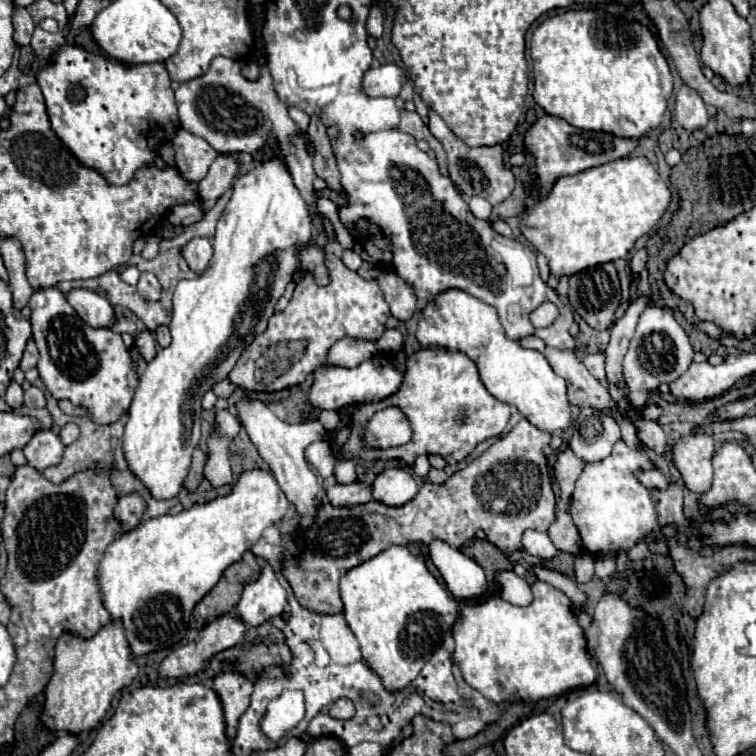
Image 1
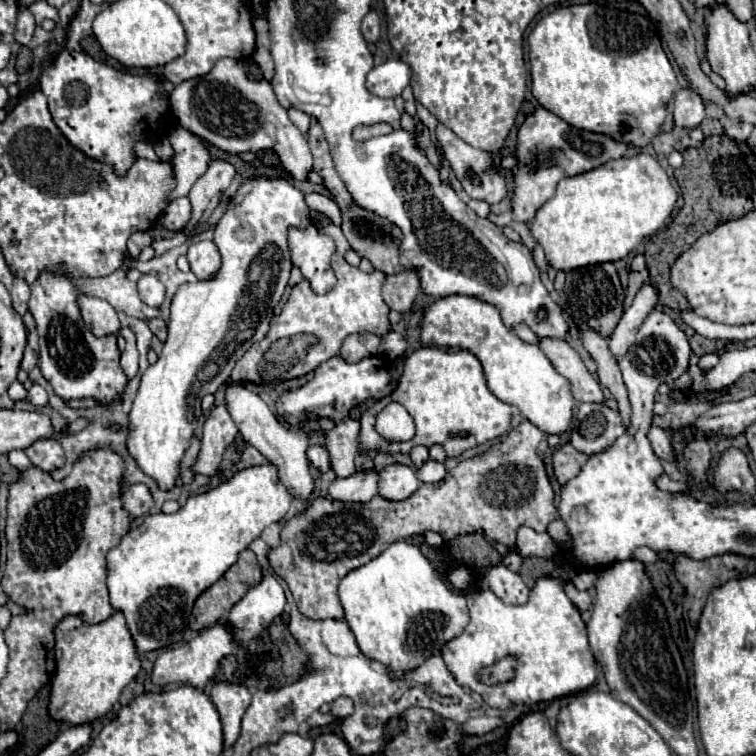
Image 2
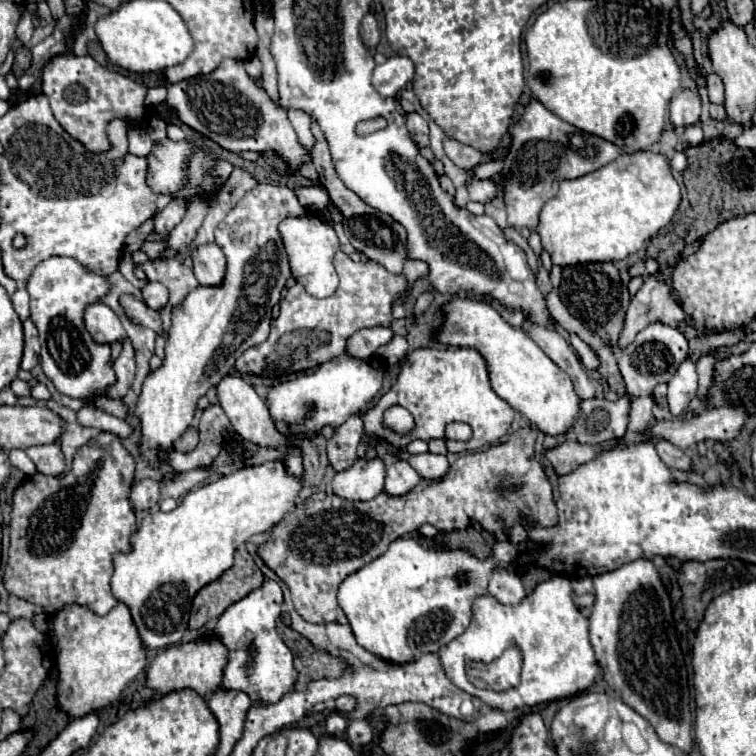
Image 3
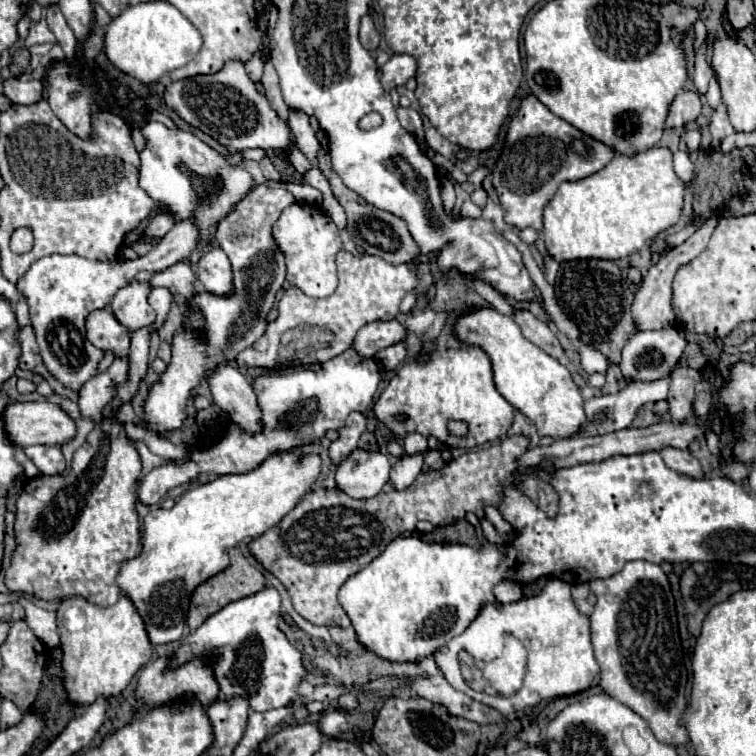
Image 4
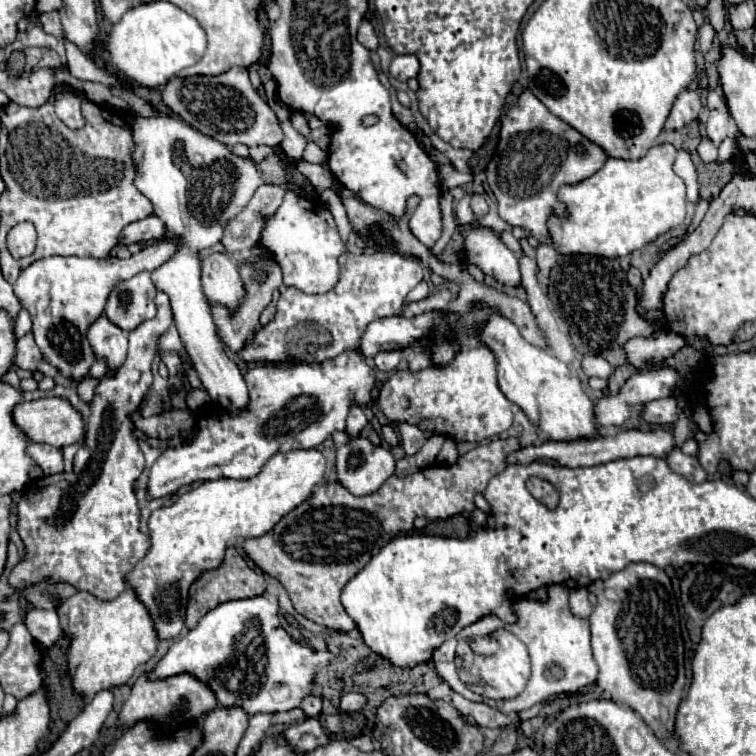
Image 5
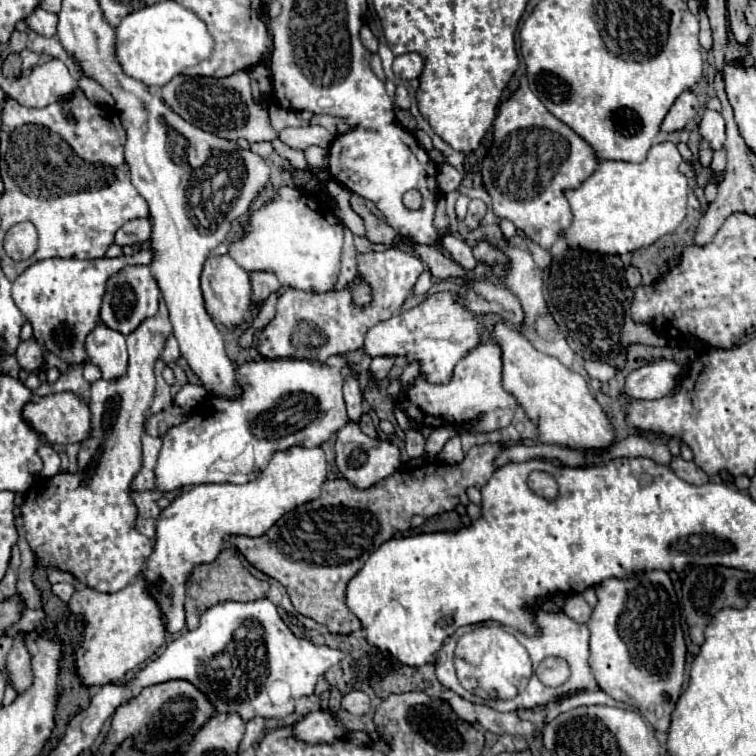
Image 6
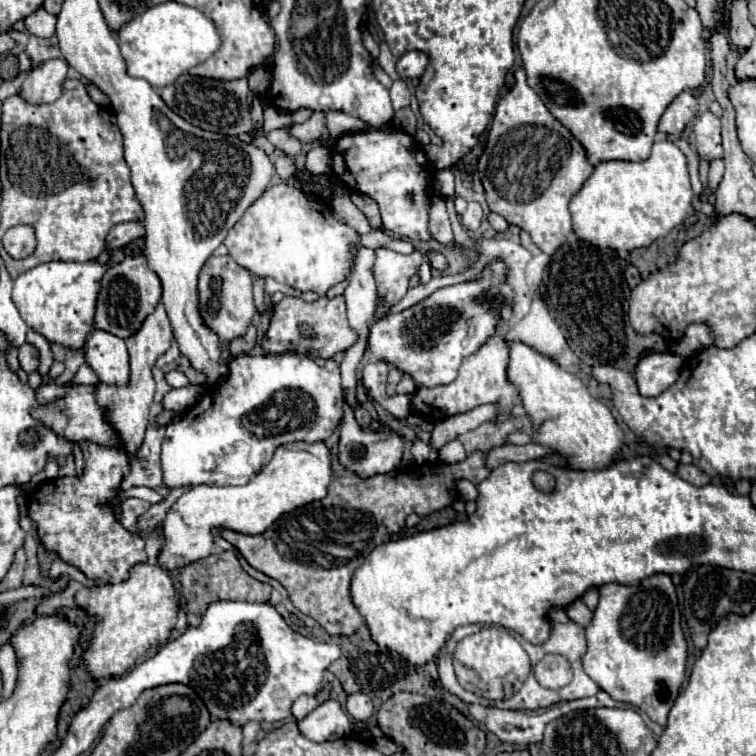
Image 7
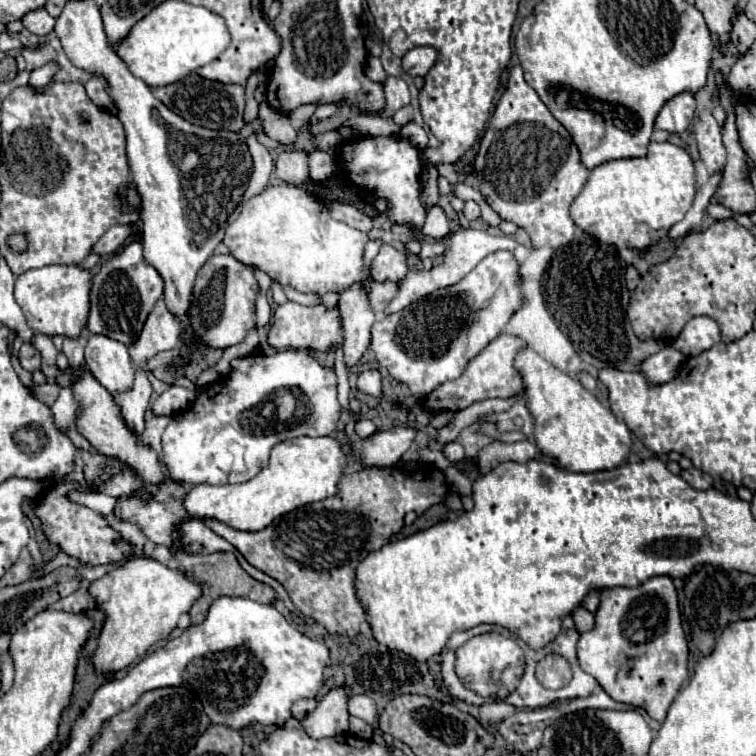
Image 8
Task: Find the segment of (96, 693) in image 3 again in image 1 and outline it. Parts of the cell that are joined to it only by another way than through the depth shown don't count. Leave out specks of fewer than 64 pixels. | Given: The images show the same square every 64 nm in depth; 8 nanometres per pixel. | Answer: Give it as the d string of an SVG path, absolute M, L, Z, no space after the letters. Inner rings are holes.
M112 620L90 638L62 632L56 642L54 674L46 686L42 722L50 730L66 730L72 734L92 730L110 710L114 696L126 688L136 678L136 674L138 666L126 642L122 622Z

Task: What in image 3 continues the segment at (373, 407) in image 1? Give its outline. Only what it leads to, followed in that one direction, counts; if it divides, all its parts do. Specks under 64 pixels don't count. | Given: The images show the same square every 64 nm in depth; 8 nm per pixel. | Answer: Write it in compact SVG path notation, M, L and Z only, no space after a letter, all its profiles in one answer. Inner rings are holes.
M420 321L411 330L408 330L407 342L409 344L406 362L402 364L402 370L392 384L392 388L382 394L376 406L372 406L364 414L364 428L372 436L380 436L386 442L390 442L396 448L406 448L408 442L420 438L420 440L432 440L432 438L442 438L448 446L448 452L472 452L480 450L486 444L492 444L500 440L508 430L514 420L514 410L510 408L508 402L504 402L490 386L488 378L488 368L486 360L482 354L474 348L454 348L454 350L436 350L436 348L449 348L435 340L436 332L431 328L428 321ZM415 331L415 335L413 335ZM420 348L420 350L416 350ZM414 350L414 352L412 352ZM400 404L406 410L412 412L414 416L414 430L408 434L398 434L382 424L384 412ZM448 422L466 422L472 426L472 438L466 442L456 442L444 438L444 428Z

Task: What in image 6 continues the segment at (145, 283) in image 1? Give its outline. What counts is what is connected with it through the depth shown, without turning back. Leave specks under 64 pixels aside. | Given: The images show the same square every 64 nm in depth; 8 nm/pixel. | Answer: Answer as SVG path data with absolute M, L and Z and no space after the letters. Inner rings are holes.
M160 300L158 314L146 318L126 336L130 356L126 376L92 384L92 436L80 444L80 470L76 474L38 478L28 488L22 504L26 540L38 560L72 572L80 582L98 592L116 592L128 586L152 552L150 540L134 530L136 506L130 498L130 482L142 464L140 438L154 400L154 362L160 358L170 334L168 310L164 300Z

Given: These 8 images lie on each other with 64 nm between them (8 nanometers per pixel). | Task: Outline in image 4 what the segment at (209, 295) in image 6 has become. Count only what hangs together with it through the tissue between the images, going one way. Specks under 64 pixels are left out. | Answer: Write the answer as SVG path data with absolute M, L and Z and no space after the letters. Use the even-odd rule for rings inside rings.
M212 248L196 264L196 276L202 288L216 296L230 296L234 292L232 266L222 248Z

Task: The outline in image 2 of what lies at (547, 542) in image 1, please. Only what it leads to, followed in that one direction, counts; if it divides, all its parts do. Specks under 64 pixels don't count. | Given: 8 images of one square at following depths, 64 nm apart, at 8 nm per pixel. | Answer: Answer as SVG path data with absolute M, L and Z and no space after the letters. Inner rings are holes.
M528 526L518 528L518 540L516 540L518 552L526 556L542 556L542 558L552 558L556 554L556 544L554 540L544 532L538 534Z

